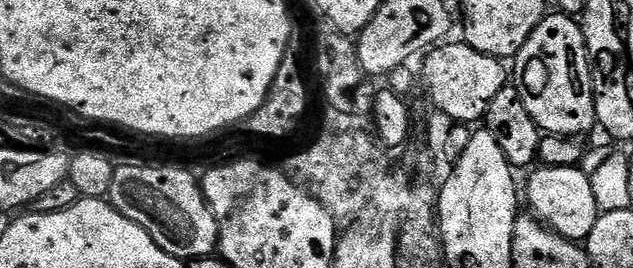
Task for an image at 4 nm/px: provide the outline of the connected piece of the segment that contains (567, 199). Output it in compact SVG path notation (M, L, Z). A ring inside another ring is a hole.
M541 165L539 169L533 169L531 171L533 174L528 178L528 202L532 205L531 213L544 225L550 227L555 234L561 234L571 242L583 243L588 239L594 224L601 216L590 178L579 166L554 168Z

